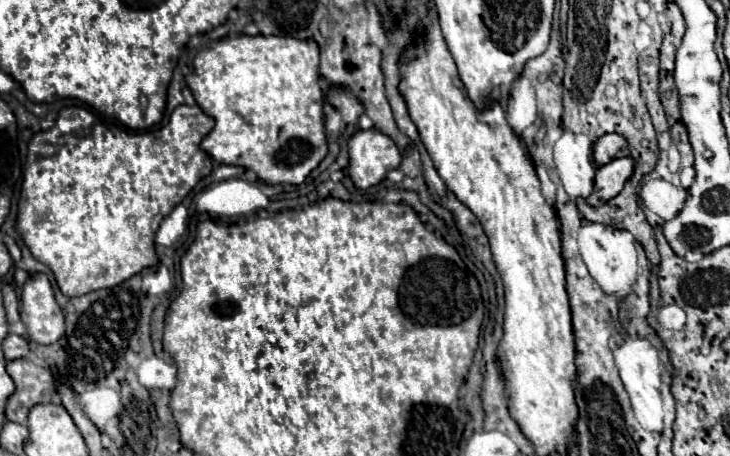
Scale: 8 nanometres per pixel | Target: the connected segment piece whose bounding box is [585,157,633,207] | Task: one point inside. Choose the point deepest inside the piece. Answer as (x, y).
(609, 180)

